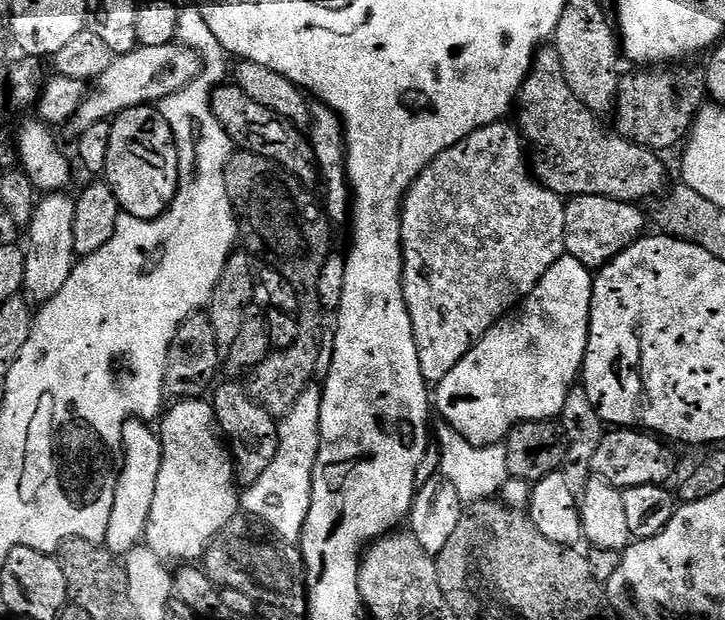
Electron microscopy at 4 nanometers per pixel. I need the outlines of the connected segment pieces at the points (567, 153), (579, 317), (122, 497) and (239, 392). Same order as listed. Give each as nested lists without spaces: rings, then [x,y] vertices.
[[[544,46],[533,55],[532,68],[520,88],[518,97],[518,127],[520,135],[530,149],[530,171],[543,188],[549,188],[562,198],[573,196],[605,196],[636,204],[640,200],[651,201],[669,187],[668,168],[663,164],[661,153],[651,152],[646,146],[630,142],[627,136],[620,136],[611,127],[603,124],[601,117],[578,100],[577,95],[566,84],[558,50]]]
[[[560,256],[546,274],[530,290],[518,307],[503,316],[483,340],[442,378],[434,388],[434,408],[440,411],[440,420],[457,431],[472,444],[490,445],[503,441],[513,424],[525,420],[551,421],[560,415],[567,392],[577,383],[584,366],[588,345],[588,319],[592,309],[593,273],[578,258]]]
[[[140,418],[128,420],[120,431],[119,451],[124,452],[124,464],[119,469],[114,490],[114,510],[110,510],[110,526],[106,526],[104,544],[117,558],[123,558],[133,545],[139,543],[148,530],[148,515],[154,502],[154,490],[158,486],[158,474],[162,470],[160,437]]]
[[[217,383],[211,393],[210,403],[216,414],[219,431],[226,441],[234,461],[234,475],[237,485],[247,486],[258,482],[258,478],[262,478],[266,466],[270,466],[276,453],[277,421],[257,400],[252,399],[243,383]]]

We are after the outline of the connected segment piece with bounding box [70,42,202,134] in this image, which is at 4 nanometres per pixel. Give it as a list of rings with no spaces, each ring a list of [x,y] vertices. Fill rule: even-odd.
[[[179,42],[166,46],[138,46],[130,54],[115,57],[110,68],[95,80],[94,87],[82,106],[72,115],[70,127],[73,128],[73,133],[87,130],[99,120],[112,120],[127,108],[139,104],[155,105],[165,100],[170,94],[182,90],[182,86],[189,84],[200,73],[201,63],[197,52]]]

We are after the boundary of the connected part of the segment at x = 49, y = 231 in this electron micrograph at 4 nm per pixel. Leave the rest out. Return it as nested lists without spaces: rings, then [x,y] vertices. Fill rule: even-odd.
[[[66,192],[47,193],[35,205],[33,217],[26,228],[30,245],[25,245],[24,287],[27,297],[43,304],[62,290],[76,264],[74,250],[74,210],[75,199]]]

